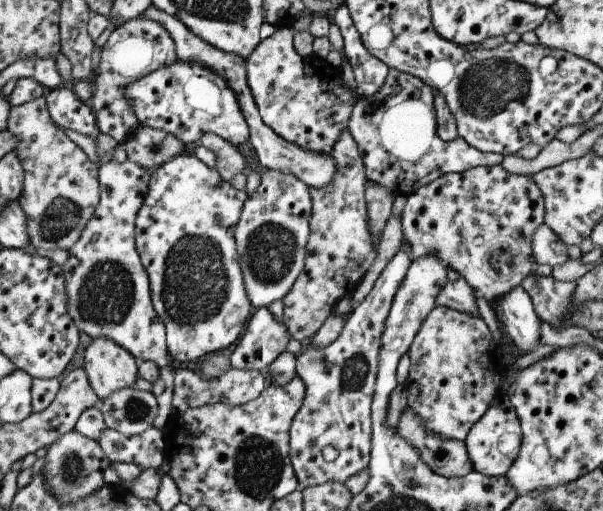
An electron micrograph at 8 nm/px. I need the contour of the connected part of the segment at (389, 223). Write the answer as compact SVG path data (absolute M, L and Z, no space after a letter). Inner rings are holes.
M394 195L390 216L385 222L384 228L379 236L374 262L370 265L368 272L362 279L375 281L382 272L382 269L385 269L386 263L398 252L398 247L403 241L400 217L405 202L406 197Z

